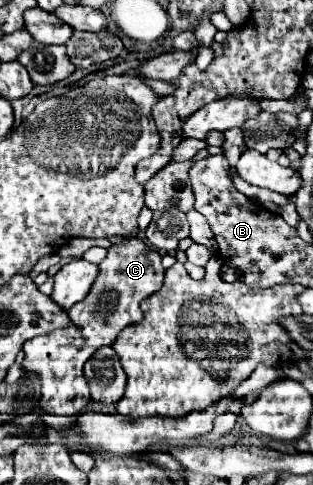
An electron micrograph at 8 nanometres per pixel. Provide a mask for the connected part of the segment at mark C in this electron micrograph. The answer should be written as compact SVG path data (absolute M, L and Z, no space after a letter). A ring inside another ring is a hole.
M131 235L121 243L107 249L107 257L99 263L99 275L91 285L89 295L75 303L67 311L69 327L51 331L29 339L23 345L25 359L23 369L35 373L41 379L41 399L39 405L45 413L51 415L81 415L87 411L91 401L87 379L83 375L83 363L103 345L113 345L117 335L133 325L143 321L143 311L139 303L159 291L163 283L165 269L161 267L161 255L151 249L143 239Z

